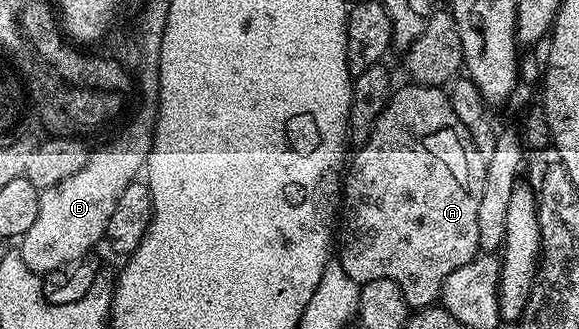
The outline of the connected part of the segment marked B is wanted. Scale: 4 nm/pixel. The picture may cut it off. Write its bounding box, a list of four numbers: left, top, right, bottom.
[19,103,156,275]

